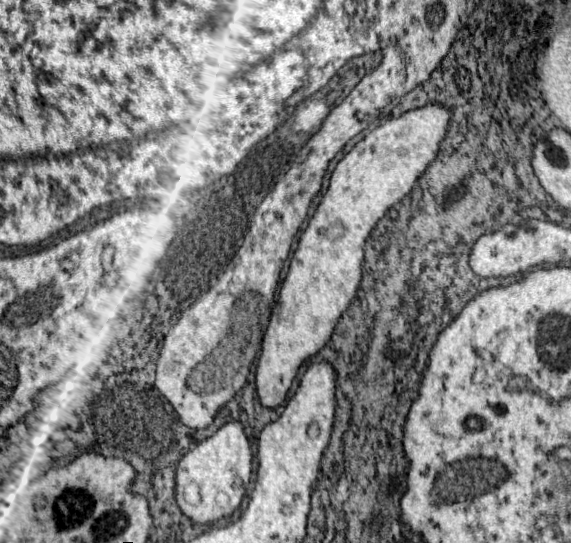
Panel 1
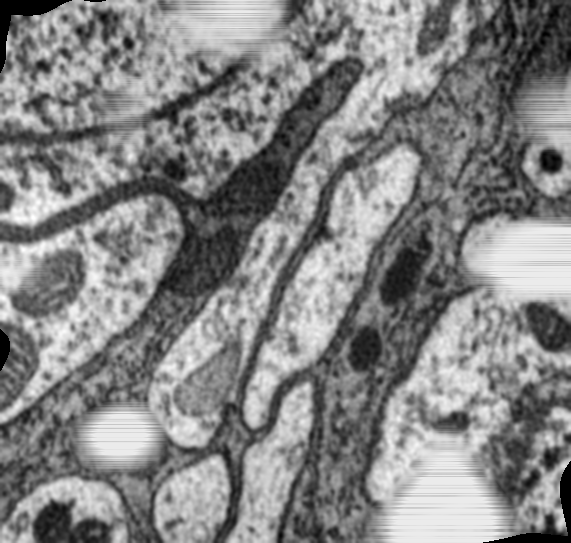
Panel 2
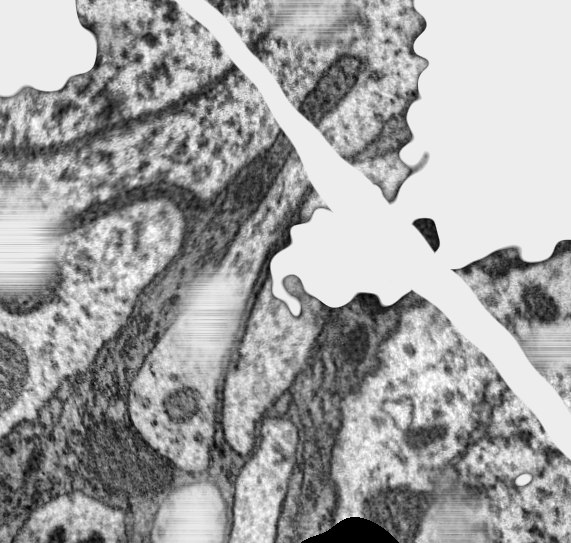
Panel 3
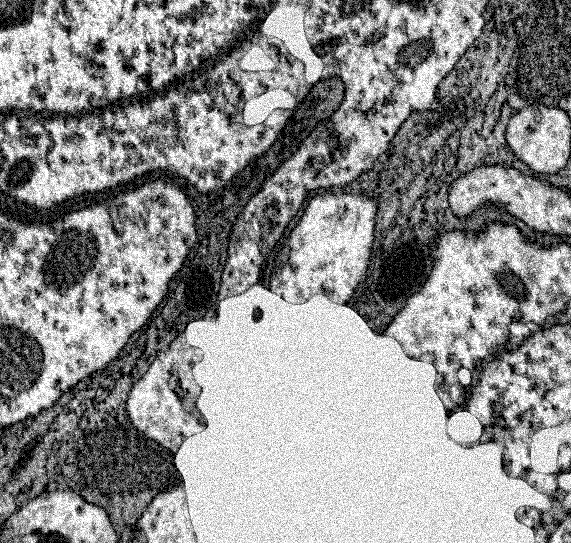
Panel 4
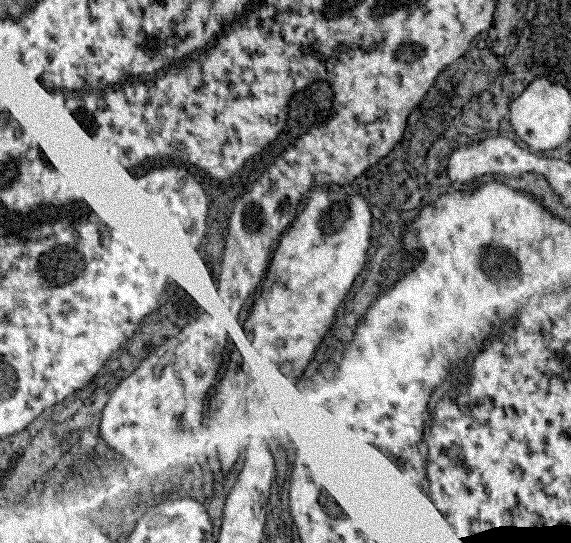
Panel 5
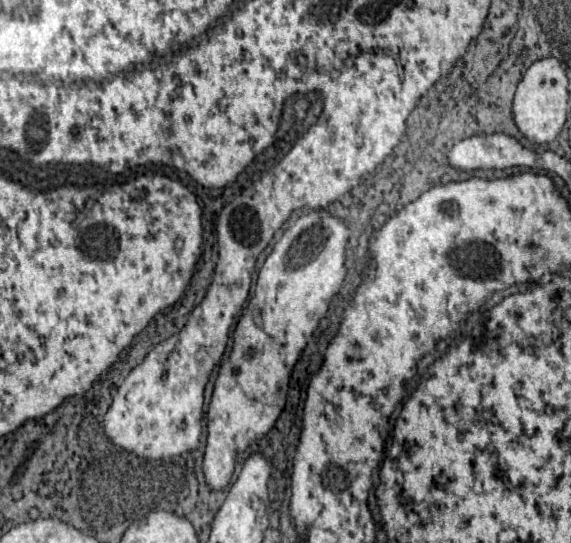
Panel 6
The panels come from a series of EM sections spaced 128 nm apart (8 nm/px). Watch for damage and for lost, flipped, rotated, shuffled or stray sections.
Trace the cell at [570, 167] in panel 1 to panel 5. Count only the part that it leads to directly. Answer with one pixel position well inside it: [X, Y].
[543, 117]

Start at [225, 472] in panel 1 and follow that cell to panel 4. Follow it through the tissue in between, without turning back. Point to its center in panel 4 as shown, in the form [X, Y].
[174, 537]

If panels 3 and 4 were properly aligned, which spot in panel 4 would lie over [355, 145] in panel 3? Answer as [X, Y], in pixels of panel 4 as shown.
[344, 168]

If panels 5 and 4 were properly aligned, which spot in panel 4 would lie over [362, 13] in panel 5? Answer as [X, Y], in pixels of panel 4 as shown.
[364, 14]

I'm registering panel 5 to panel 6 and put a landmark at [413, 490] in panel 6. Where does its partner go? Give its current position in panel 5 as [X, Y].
[440, 468]

